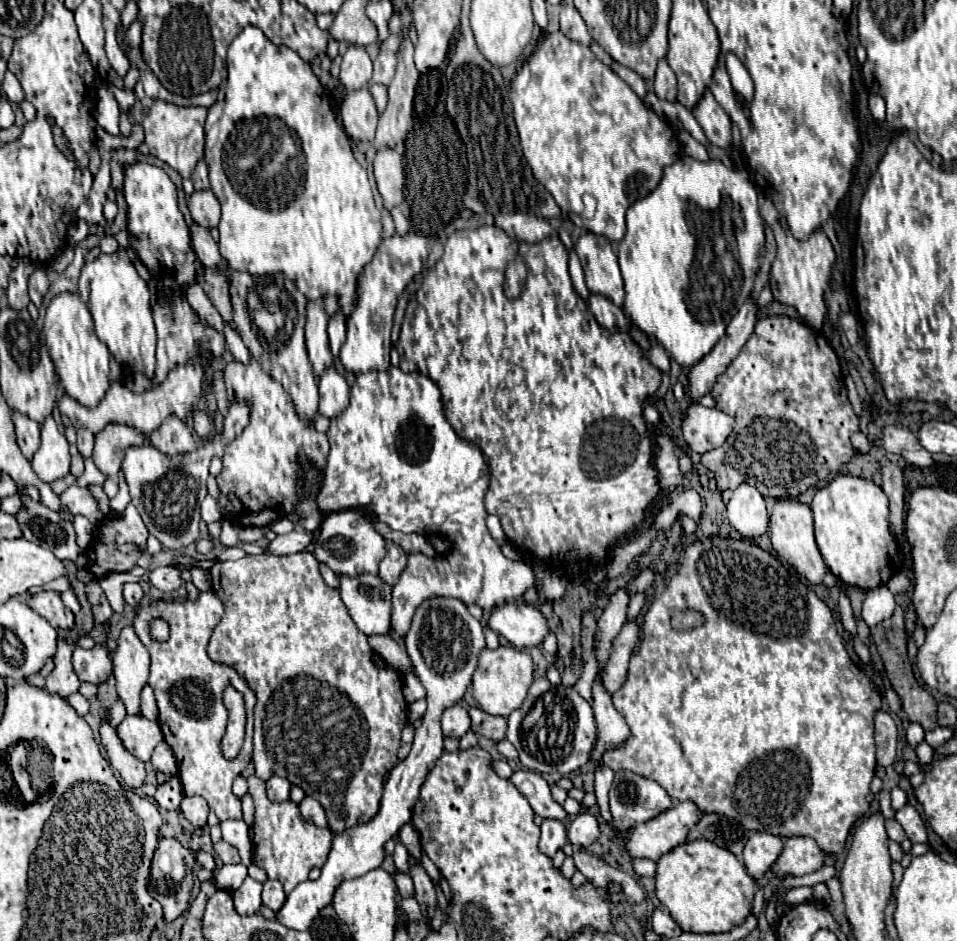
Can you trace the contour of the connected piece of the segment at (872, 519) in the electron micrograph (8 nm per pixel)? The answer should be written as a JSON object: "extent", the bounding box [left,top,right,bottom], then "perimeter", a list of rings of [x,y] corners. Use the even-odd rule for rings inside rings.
{"extent":[811,473,899,591],"perimeter":[[[849,473],[837,475],[827,487],[817,489],[813,503],[811,503],[811,511],[815,517],[817,547],[823,555],[825,565],[841,583],[859,587],[863,591],[877,589],[877,587],[889,583],[889,579],[899,569],[899,545],[897,545],[895,535],[889,531],[891,529],[889,527],[889,499],[887,499],[885,491],[875,481],[855,477]]]}

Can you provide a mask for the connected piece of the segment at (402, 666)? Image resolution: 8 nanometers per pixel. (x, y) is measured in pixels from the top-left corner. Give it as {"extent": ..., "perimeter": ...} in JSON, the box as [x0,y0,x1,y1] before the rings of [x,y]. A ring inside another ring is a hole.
{"extent":[367,635,411,673],"perimeter":[[[369,635],[367,641],[369,641],[369,647],[375,653],[379,653],[387,661],[389,667],[395,667],[399,673],[409,673],[411,671],[409,657],[389,635]]]}

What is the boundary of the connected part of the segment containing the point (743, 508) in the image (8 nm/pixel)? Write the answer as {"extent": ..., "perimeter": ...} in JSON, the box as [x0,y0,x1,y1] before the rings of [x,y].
{"extent":[727,483,769,539],"perimeter":[[[741,483],[727,503],[727,513],[733,529],[745,539],[757,539],[767,533],[769,515],[763,495],[755,487]]]}

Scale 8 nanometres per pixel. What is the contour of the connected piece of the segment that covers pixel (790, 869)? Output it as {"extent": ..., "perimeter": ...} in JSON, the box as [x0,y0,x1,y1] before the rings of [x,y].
{"extent":[773,837,825,875],"perimeter":[[[791,837],[785,841],[783,855],[773,863],[775,875],[807,875],[825,865],[825,853],[811,837]]]}

